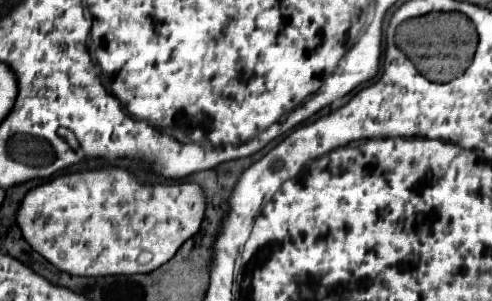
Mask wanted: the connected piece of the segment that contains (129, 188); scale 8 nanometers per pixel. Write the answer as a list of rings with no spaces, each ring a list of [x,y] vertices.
[[[125,168],[85,170],[59,176],[33,188],[17,212],[23,238],[35,252],[47,258],[59,270],[73,276],[133,276],[153,272],[175,256],[179,246],[201,226],[205,214],[205,196],[191,182],[177,184],[141,184]]]

